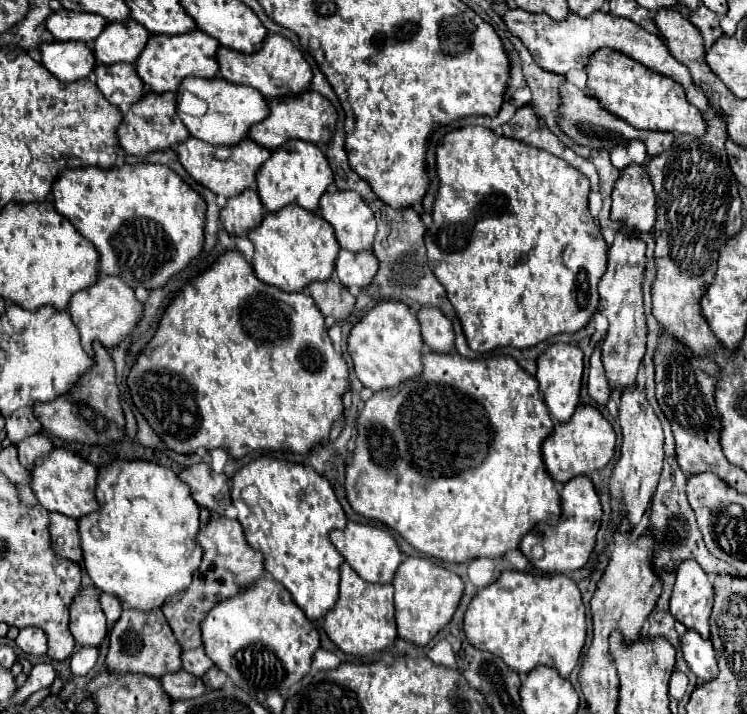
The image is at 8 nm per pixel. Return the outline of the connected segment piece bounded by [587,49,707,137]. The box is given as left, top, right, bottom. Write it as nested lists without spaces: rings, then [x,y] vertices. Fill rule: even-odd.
[[[599,49],[595,55],[591,55],[587,65],[587,85],[607,111],[621,117],[635,129],[667,131],[673,135],[689,133],[695,137],[703,137],[707,131],[703,113],[687,101],[685,89],[679,87],[679,83],[643,67],[619,51]]]

